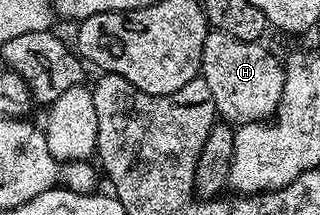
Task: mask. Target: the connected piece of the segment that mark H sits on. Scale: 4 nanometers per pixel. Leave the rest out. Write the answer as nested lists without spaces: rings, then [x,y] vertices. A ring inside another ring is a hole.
[[[225,31],[208,32],[205,39],[201,76],[209,83],[209,91],[213,91],[216,114],[232,126],[265,121],[279,111],[285,69],[265,46],[257,41],[233,39],[233,35],[225,35]]]

